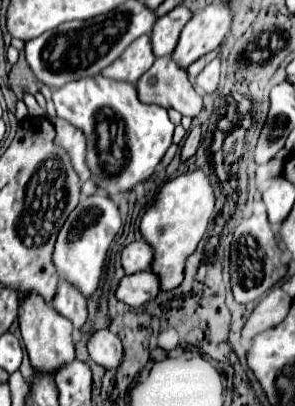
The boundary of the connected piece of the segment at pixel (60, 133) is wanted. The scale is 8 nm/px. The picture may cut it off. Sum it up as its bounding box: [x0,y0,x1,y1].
[56,118,90,182]

